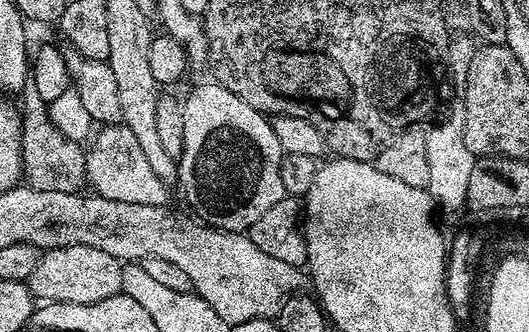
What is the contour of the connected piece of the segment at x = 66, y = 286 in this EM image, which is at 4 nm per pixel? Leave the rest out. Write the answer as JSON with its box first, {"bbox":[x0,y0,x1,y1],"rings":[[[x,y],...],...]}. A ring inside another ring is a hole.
{"bbox":[28,245,123,303],"rings":[[[68,245],[52,247],[41,252],[36,269],[32,269],[28,286],[35,300],[47,303],[95,303],[119,294],[122,289],[123,264],[112,253],[104,253],[104,249],[92,249],[92,245]]]}

